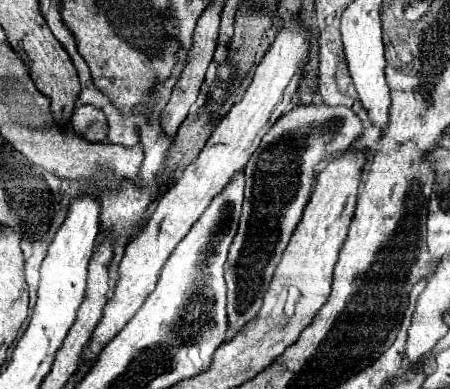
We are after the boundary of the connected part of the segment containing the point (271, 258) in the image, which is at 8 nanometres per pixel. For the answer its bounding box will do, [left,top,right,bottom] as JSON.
[225,105,363,331]

